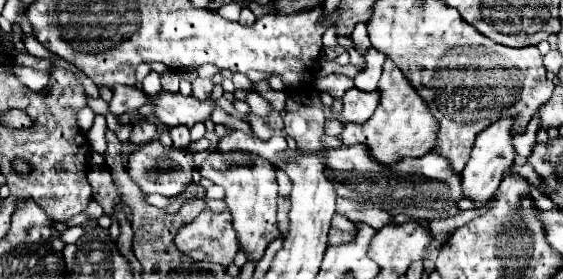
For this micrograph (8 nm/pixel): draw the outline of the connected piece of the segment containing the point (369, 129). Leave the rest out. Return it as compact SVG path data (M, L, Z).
M385 60L377 90L381 94L381 102L373 112L373 118L359 126L343 124L339 140L345 146L365 144L369 148L369 156L379 164L395 164L403 158L419 158L431 152L437 140L437 120L431 116L431 110L425 108L425 102L421 102L421 96L413 90L413 86L405 82L405 76L397 70L397 66L393 66L393 62Z

